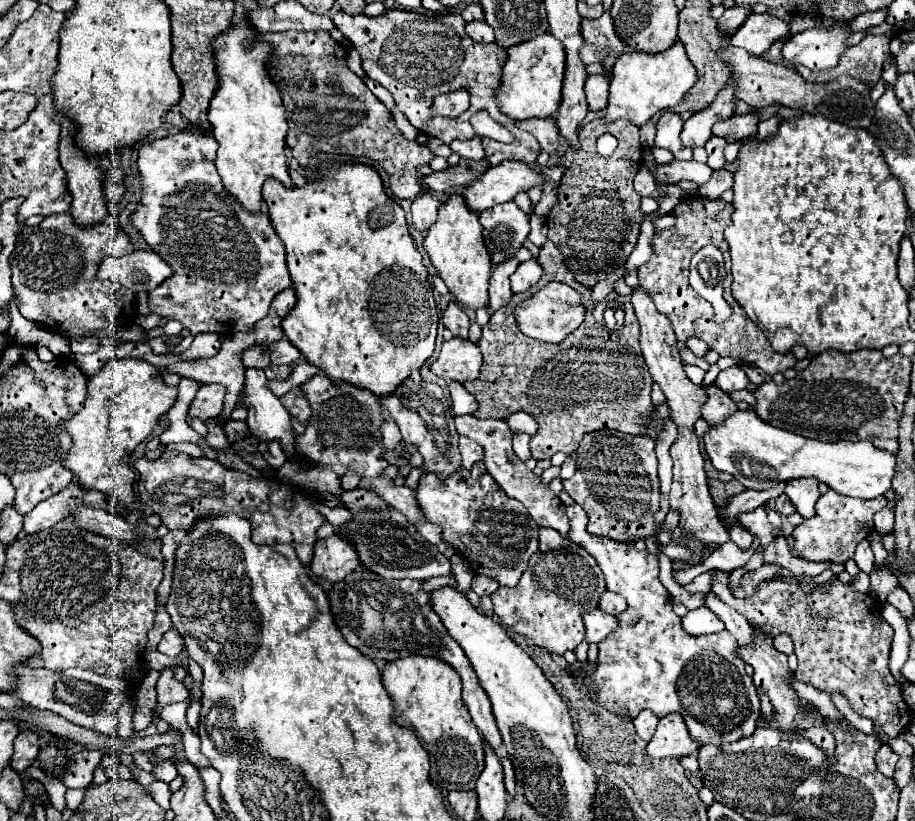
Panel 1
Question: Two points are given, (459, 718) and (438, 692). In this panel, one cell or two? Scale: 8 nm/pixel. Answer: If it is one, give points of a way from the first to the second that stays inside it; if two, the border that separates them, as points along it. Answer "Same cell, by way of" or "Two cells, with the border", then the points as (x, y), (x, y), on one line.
Same cell, by way of (457, 723)

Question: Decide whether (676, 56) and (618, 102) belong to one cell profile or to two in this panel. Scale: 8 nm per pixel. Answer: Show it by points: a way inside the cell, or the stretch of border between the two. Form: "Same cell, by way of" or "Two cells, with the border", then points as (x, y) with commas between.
Same cell, by way of (655, 88)

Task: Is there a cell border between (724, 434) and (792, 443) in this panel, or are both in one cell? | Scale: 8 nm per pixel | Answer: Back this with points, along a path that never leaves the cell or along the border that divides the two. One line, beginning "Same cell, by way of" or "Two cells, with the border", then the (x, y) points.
Same cell, by way of (758, 433)

